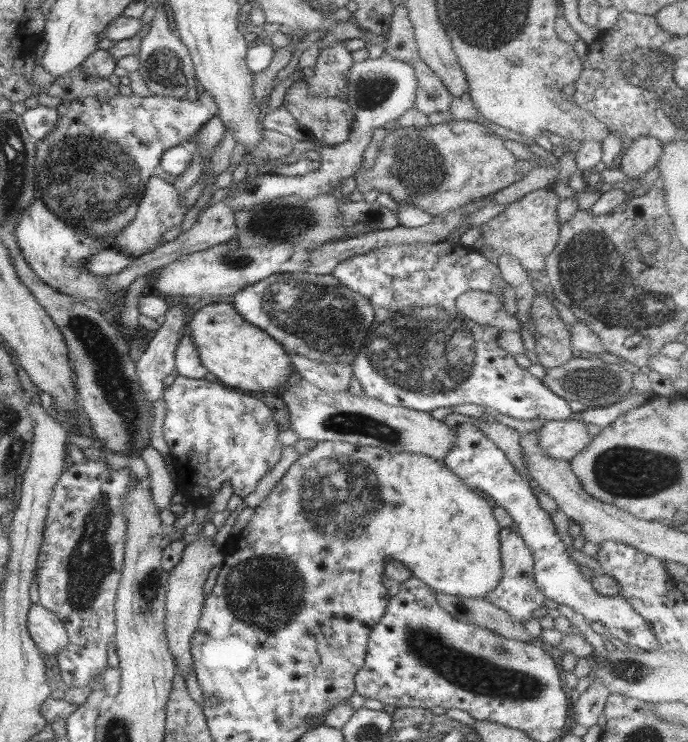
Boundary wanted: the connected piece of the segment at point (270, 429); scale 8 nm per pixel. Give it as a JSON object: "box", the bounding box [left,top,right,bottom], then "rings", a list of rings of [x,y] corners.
{"box":[163,375,283,505],"rings":[[[176,375],[172,385],[164,390],[166,417],[163,436],[175,468],[175,485],[185,494],[186,501],[197,505],[210,505],[213,496],[230,482],[233,494],[246,498],[258,486],[282,456],[283,444],[278,437],[278,424],[272,410],[261,402],[255,394],[232,390],[228,386],[202,379],[189,379]]]}

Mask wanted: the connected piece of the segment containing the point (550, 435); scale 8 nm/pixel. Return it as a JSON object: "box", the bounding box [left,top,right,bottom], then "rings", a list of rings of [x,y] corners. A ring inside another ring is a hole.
{"box":[539,419,594,462],"rings":[[[574,419],[546,421],[539,430],[540,446],[548,456],[570,462],[592,442],[594,436],[588,433],[586,425],[583,420]]]}

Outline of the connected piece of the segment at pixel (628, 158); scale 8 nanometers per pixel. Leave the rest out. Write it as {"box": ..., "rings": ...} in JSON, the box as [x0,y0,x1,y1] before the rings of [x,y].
{"box":[619,136,662,180],"rings":[[[652,136],[640,137],[622,155],[619,168],[626,177],[641,180],[650,168],[656,167],[662,155],[662,145],[662,142]]]}

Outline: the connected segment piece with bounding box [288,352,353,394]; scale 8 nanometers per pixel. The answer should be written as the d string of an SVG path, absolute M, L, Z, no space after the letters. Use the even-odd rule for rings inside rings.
M288 352L292 359L294 370L297 376L318 386L320 391L330 394L348 391L352 384L353 368L348 364L338 364L337 362L328 364L310 360L305 356L300 356L295 352Z

